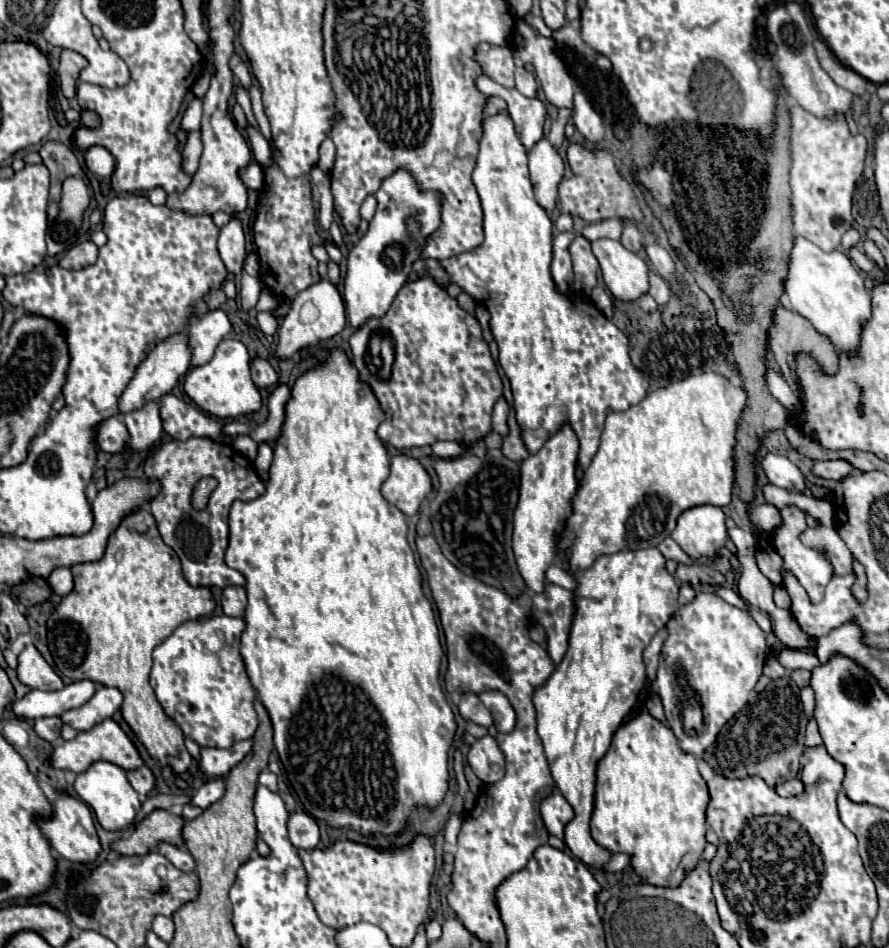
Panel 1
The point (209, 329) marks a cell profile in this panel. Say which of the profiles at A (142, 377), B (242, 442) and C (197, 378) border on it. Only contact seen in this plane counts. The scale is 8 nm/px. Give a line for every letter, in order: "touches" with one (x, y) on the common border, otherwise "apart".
A: touches (191, 347)
B: apart
C: touches (213, 353)

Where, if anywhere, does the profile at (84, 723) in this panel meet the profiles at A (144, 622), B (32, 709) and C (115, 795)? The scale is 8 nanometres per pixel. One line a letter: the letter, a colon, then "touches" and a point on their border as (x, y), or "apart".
A: touches (118, 689)
B: touches (82, 704)
C: apart

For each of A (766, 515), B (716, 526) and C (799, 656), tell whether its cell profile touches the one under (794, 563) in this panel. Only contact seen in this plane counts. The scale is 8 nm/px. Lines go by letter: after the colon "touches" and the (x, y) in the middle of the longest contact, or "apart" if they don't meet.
A: touches (780, 518)
B: apart
C: apart

